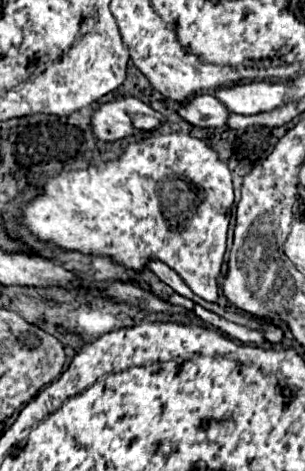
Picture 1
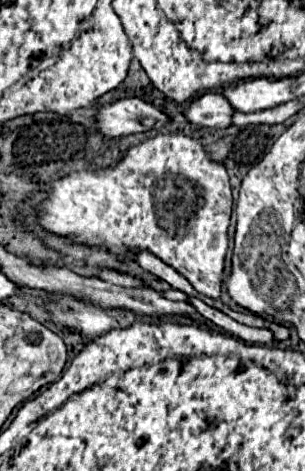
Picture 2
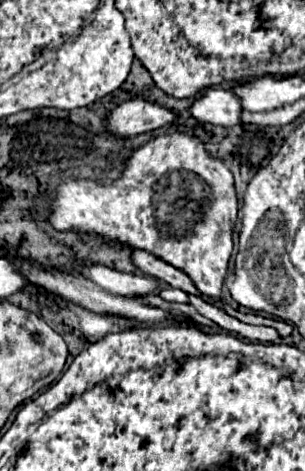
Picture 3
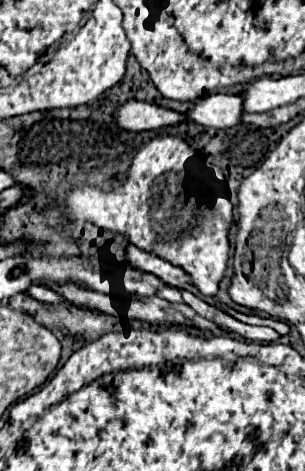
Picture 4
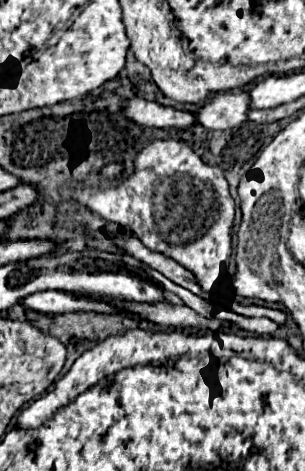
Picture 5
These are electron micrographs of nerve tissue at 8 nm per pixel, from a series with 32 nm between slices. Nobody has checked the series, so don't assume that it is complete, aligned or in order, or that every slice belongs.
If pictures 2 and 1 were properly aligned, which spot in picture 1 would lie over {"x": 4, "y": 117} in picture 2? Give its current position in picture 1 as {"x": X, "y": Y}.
{"x": 4, "y": 116}

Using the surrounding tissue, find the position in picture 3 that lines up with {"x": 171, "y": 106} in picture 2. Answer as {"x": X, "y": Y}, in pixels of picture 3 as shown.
{"x": 172, "y": 103}

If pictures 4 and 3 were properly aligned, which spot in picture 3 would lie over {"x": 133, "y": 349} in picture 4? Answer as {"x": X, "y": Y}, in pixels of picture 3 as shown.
{"x": 134, "y": 350}

